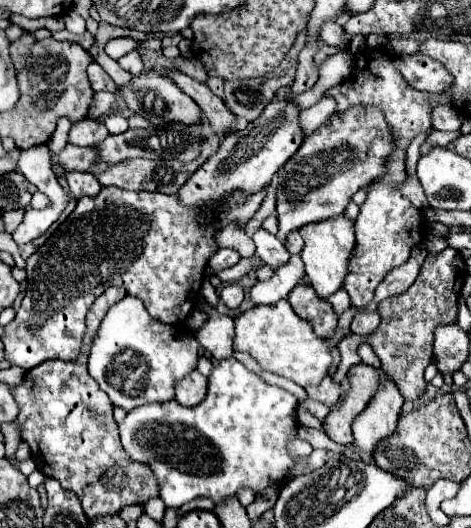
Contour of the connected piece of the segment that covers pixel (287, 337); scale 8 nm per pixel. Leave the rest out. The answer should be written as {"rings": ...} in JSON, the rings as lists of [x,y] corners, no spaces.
{"rings":[[[280,300],[268,306],[254,306],[234,318],[236,336],[234,350],[248,352],[264,370],[280,374],[298,386],[320,384],[328,374],[328,366],[332,362],[330,348],[336,346],[336,340],[320,340],[308,322],[302,322],[288,304],[288,300]]]}

